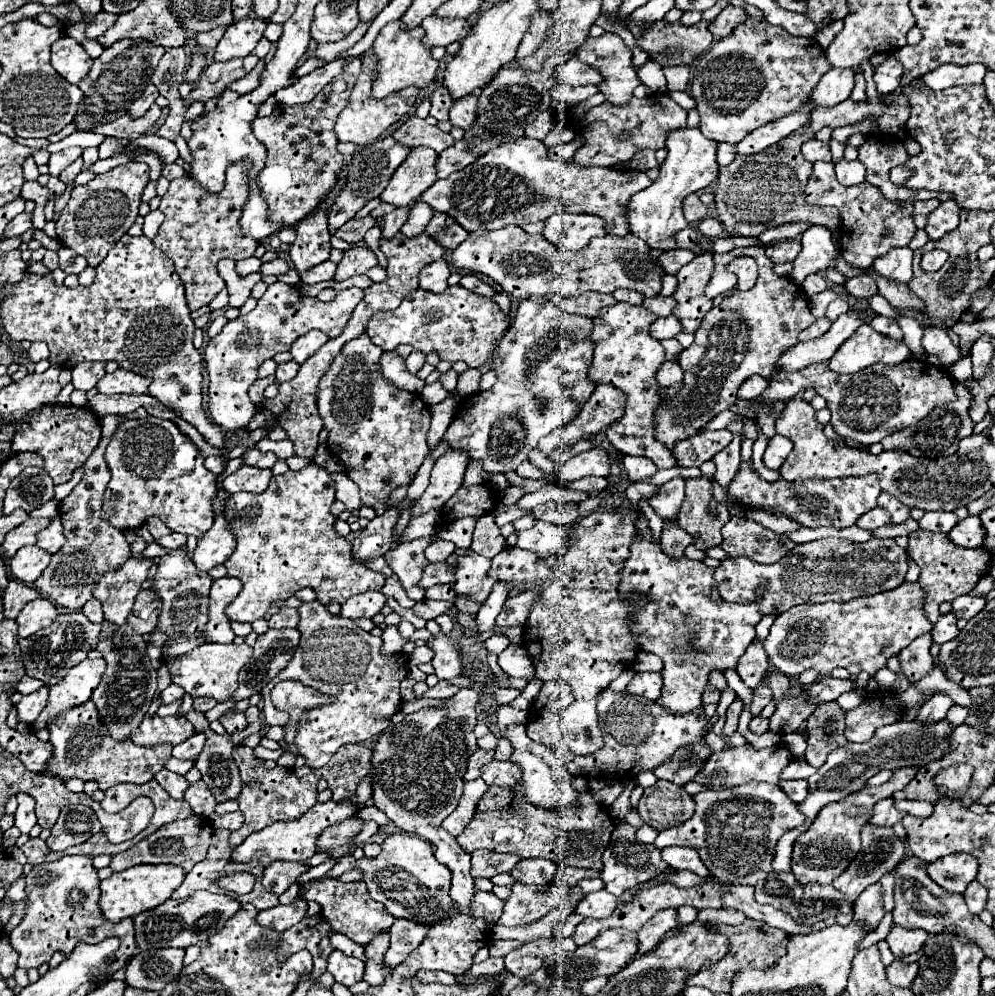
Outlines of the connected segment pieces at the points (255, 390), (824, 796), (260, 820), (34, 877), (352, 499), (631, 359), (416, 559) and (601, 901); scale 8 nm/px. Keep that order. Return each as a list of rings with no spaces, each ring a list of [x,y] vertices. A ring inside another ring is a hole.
[[[270,375],[270,377],[256,379],[256,383],[250,385],[250,399],[252,399],[254,405],[260,405],[260,403],[264,401],[264,389],[266,389],[270,383],[274,383],[274,381],[276,381],[276,377]]]
[[[896,721],[892,725],[884,725],[878,727],[874,737],[866,743],[848,743],[836,751],[832,751],[826,759],[826,763],[822,767],[818,767],[818,771],[814,775],[808,777],[810,783],[810,793],[806,797],[804,803],[800,803],[800,811],[806,815],[806,821],[802,827],[798,829],[790,829],[788,833],[782,835],[782,839],[776,845],[776,857],[774,857],[774,871],[790,871],[790,857],[792,857],[792,843],[796,841],[796,837],[806,831],[810,827],[810,823],[816,819],[818,811],[822,807],[826,807],[828,803],[840,801],[844,797],[848,797],[850,793],[856,793],[864,787],[866,779],[872,777],[876,771],[882,769],[898,769],[898,767],[908,767],[908,765],[918,765],[924,767],[934,759],[940,759],[944,755],[944,749],[948,747],[948,737],[952,735],[952,727],[948,725],[948,721],[940,721],[940,723],[908,723],[908,721]]]
[[[236,747],[232,751],[232,757],[240,769],[240,777],[244,781],[244,787],[238,795],[238,803],[240,803],[240,811],[244,813],[246,821],[244,825],[238,829],[238,831],[232,831],[230,833],[230,847],[238,847],[250,833],[254,831],[260,831],[268,825],[272,825],[274,821],[292,821],[292,819],[298,819],[302,817],[310,807],[314,807],[316,803],[316,797],[318,797],[318,791],[316,791],[316,785],[318,785],[318,775],[310,773],[310,775],[304,775],[304,777],[296,777],[292,769],[286,769],[286,767],[280,767],[276,765],[274,769],[264,769],[262,765],[262,759],[256,759],[250,751],[250,747]],[[252,779],[258,779],[260,781],[260,789],[250,789],[246,787],[246,781],[252,781]]]
[[[64,855],[54,863],[40,863],[34,865],[32,871],[26,875],[26,913],[24,919],[10,931],[8,939],[14,951],[18,951],[20,959],[18,965],[24,969],[40,967],[42,963],[50,961],[56,951],[68,955],[76,941],[98,943],[106,937],[120,937],[120,949],[116,953],[116,961],[110,967],[110,975],[116,973],[126,965],[126,961],[136,955],[136,941],[134,941],[134,921],[122,919],[118,923],[110,923],[104,919],[98,901],[100,901],[100,879],[98,871],[92,867],[90,857],[84,855]]]
[[[336,471],[336,473],[330,473],[330,477],[334,477],[336,481],[336,499],[342,501],[346,505],[344,513],[338,516],[338,519],[346,520],[354,509],[360,507],[360,489],[358,485],[342,471]]]
[[[620,301],[612,307],[604,307],[600,315],[592,319],[590,343],[594,345],[594,359],[588,367],[588,379],[592,379],[594,385],[614,385],[626,395],[624,415],[606,429],[610,443],[624,455],[644,455],[650,457],[658,469],[670,469],[676,465],[674,451],[664,443],[658,443],[654,437],[656,411],[666,403],[660,393],[662,387],[656,381],[656,371],[666,361],[666,353],[662,343],[648,333],[654,319],[656,315],[644,305],[630,305]]]
[[[420,537],[408,543],[398,543],[396,549],[384,555],[390,569],[398,575],[404,589],[418,585],[418,579],[422,579],[422,567],[426,567],[428,563],[428,559],[424,557],[424,549],[432,541],[434,537]]]
[[[602,889],[602,891],[598,891],[598,893],[590,893],[590,895],[586,895],[586,897],[578,903],[575,912],[584,915],[585,918],[606,918],[616,909],[616,905],[618,905],[620,901],[626,901],[626,899],[630,897],[632,891],[634,891],[634,889],[626,891],[626,893],[620,895],[620,897],[614,897],[614,895],[608,893],[606,889]]]

